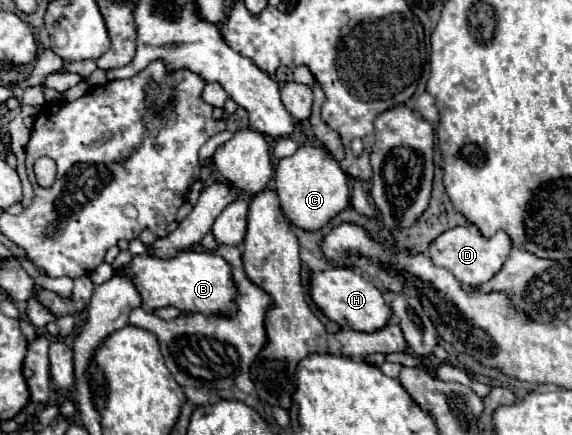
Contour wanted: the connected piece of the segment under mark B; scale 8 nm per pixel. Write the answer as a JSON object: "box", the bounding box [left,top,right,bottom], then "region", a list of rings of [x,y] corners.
{"box":[121,251,235,311],"region":[[[179,251],[173,257],[161,259],[157,255],[133,255],[131,263],[121,269],[141,295],[143,309],[155,311],[161,307],[177,307],[181,311],[231,311],[231,299],[235,299],[235,287],[231,287],[231,267],[219,255]]]}

